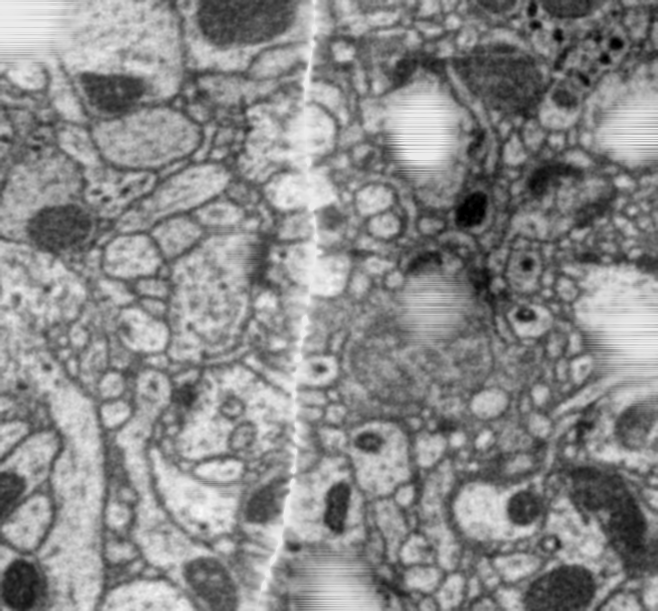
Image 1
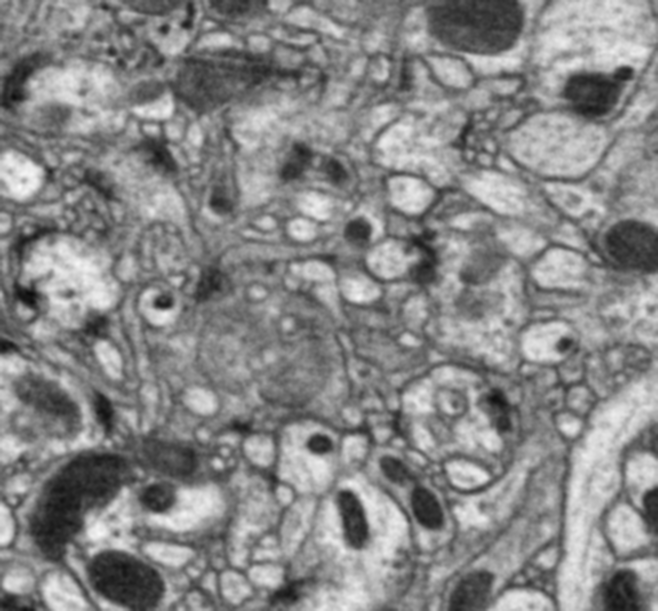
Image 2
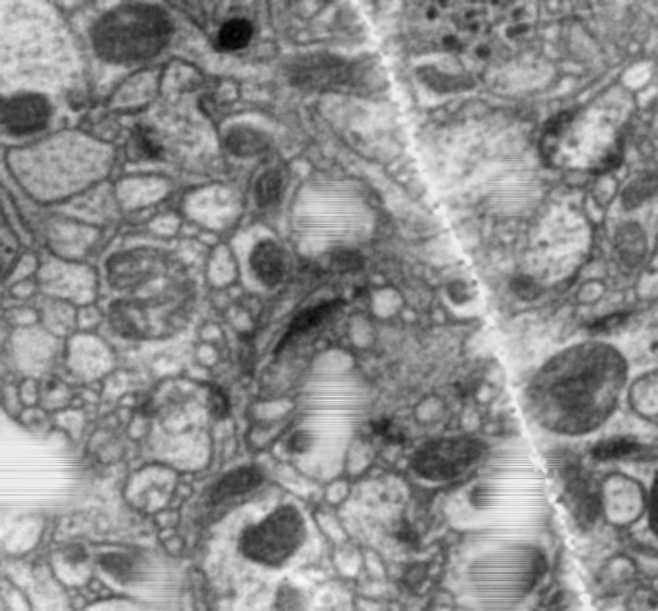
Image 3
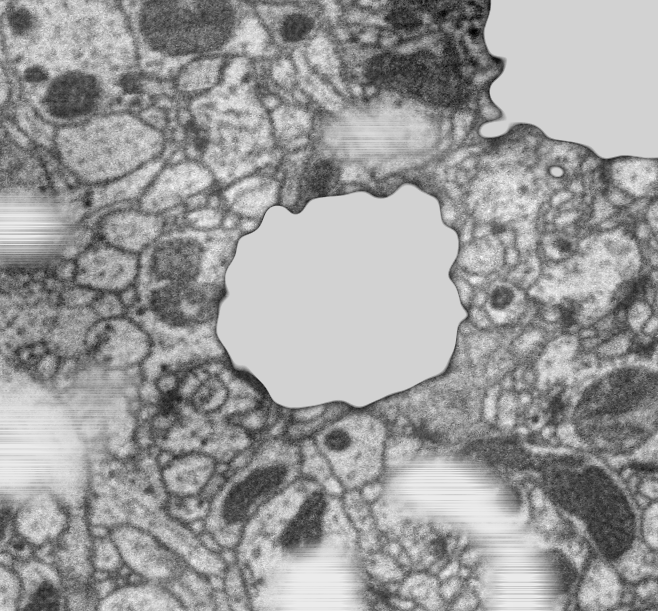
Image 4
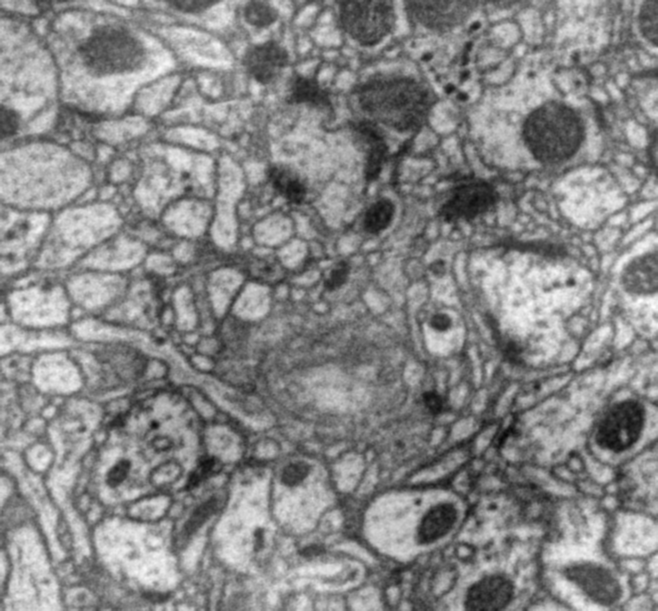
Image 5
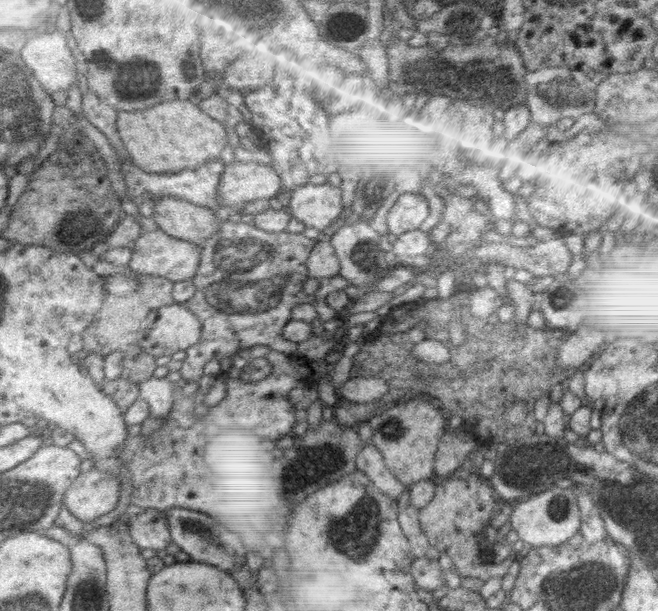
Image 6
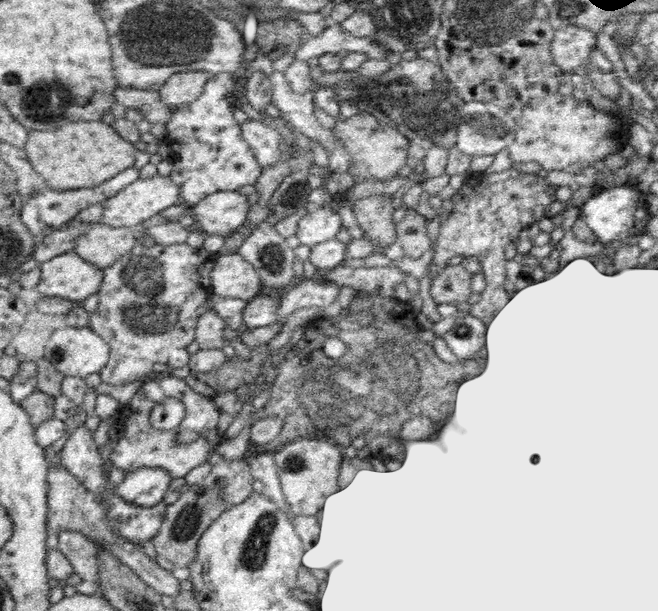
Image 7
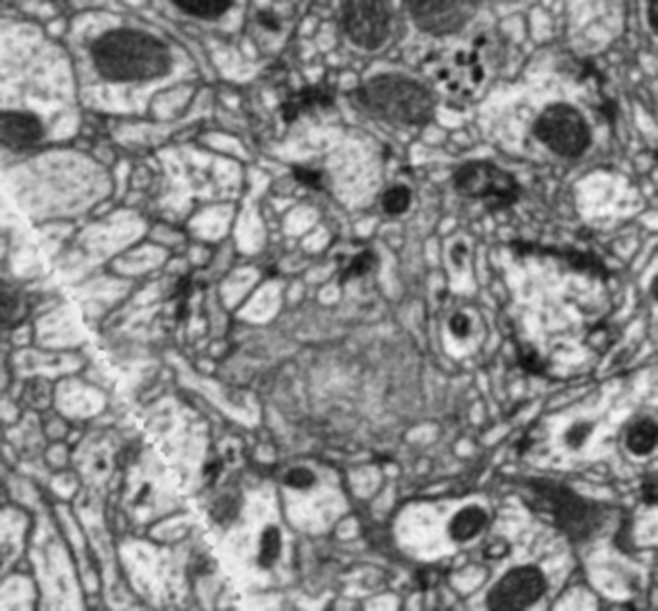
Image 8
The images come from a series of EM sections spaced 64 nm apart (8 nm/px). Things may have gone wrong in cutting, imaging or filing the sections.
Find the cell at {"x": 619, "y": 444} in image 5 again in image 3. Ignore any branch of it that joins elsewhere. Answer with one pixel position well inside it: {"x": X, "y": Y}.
{"x": 649, "y": 395}

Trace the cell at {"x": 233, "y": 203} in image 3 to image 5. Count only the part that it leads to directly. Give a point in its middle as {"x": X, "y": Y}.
{"x": 189, "y": 218}

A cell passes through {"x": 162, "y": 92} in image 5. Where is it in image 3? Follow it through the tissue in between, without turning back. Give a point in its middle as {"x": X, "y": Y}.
{"x": 139, "y": 90}

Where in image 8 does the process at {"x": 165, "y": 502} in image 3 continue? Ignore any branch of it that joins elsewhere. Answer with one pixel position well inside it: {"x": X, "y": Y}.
{"x": 174, "y": 529}

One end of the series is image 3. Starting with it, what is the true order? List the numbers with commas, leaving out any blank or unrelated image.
3, 6, 4, 7, 2, 1, 8, 5

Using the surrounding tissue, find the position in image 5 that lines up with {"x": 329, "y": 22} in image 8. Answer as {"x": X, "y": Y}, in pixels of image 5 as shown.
{"x": 326, "y": 15}

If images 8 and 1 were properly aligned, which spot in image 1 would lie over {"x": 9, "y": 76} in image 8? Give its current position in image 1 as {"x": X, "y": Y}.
{"x": 110, "y": 42}

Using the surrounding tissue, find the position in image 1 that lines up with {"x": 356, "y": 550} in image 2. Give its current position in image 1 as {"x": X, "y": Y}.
{"x": 335, "y": 539}

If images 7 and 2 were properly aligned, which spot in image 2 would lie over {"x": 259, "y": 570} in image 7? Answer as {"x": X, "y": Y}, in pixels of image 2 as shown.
{"x": 349, "y": 550}

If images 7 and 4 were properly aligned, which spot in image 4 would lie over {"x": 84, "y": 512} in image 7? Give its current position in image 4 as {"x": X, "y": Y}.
{"x": 130, "y": 502}

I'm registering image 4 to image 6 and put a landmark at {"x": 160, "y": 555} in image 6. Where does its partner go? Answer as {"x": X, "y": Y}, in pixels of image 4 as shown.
{"x": 112, "y": 577}

